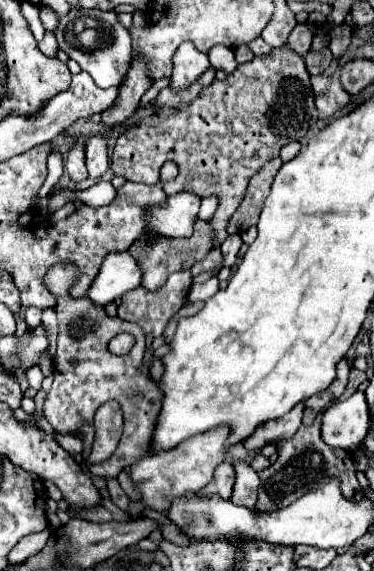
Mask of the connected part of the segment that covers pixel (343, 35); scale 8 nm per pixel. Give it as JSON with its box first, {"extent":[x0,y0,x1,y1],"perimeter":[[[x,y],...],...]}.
{"extent":[328,24,353,58],"perimeter":[[[343,24],[330,32],[330,43],[328,48],[331,50],[334,58],[342,56],[348,49],[352,40],[353,31],[353,27]]]}

